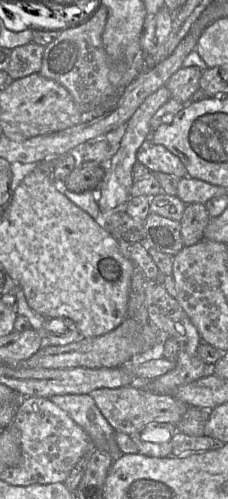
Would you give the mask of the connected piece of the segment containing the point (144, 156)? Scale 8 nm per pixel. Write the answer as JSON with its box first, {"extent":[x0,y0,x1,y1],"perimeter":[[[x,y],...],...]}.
{"extent":[136,139,187,179],"perimeter":[[[146,139],[136,153],[137,161],[148,168],[151,173],[166,173],[178,179],[187,176],[182,161],[162,145]]]}

